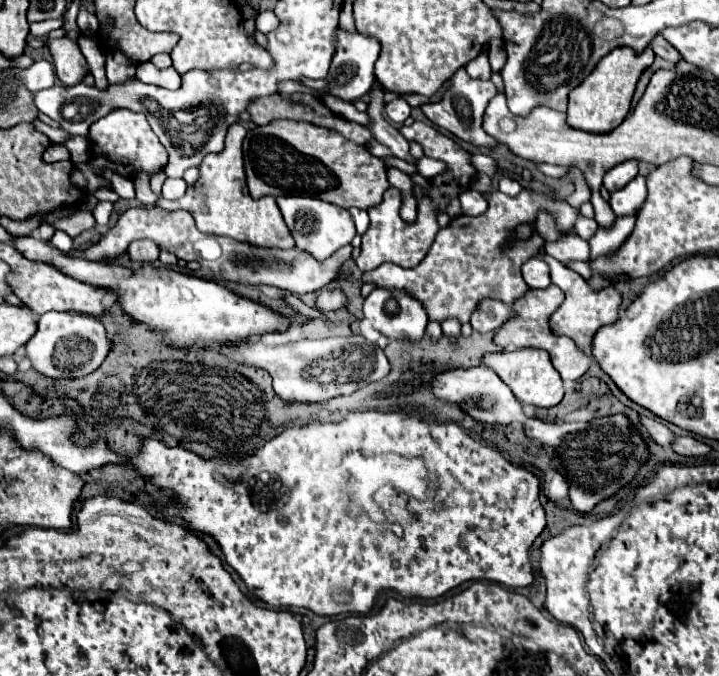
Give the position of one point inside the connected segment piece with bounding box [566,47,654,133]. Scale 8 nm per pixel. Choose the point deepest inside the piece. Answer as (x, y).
(599, 104)

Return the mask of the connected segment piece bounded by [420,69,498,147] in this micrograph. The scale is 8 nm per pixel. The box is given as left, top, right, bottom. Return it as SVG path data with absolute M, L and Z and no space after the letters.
M458 69L448 81L448 89L444 91L442 99L440 101L434 101L434 103L424 103L420 105L422 113L438 127L450 131L452 135L456 135L458 139L466 141L466 143L472 143L472 145L482 145L482 147L494 147L496 145L496 139L492 139L490 135L484 133L482 129L482 115L484 115L484 109L490 101L490 97L494 97L498 93L496 85L492 81L480 81L480 79L472 79L468 77L468 73L464 69Z

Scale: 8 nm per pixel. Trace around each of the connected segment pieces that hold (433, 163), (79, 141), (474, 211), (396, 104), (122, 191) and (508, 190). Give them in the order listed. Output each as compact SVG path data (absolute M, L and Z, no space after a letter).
M423 156L416 162L416 169L418 173L427 179L434 177L446 171L446 164L426 156Z
M68 135L68 139L62 143L68 151L70 151L70 159L74 163L78 161L88 161L90 157L90 147L88 147L88 141L84 137L74 137L74 135Z
M468 189L466 193L460 195L460 205L462 205L464 215L480 215L488 209L486 197L474 189Z
M396 97L392 103L386 103L386 115L392 123L404 123L404 119L408 119L410 115L410 105L404 97Z
M106 171L104 175L106 175L106 179L112 181L112 187L114 187L114 191L120 197L126 197L126 199L132 199L134 197L134 183L132 183L132 179L120 177L118 173L112 173L112 171Z
M504 177L502 181L500 181L500 191L502 193L506 193L506 195L518 195L520 191L522 191L522 185L518 183L518 181L514 181L514 179L508 179L508 177Z

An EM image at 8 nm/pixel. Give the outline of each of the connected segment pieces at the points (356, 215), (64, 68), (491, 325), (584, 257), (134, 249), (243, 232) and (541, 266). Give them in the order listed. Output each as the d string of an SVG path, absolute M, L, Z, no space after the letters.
M352 207L352 209L348 209L350 211L350 215L352 215L352 219L354 219L354 223L356 223L356 229L358 229L358 235L364 235L366 233L366 227L368 227L368 213L364 211L364 209L356 209L356 207Z
M52 39L50 41L50 51L54 57L54 69L58 79L72 87L78 85L84 75L90 75L90 67L88 61L84 59L84 55L80 53L80 47L76 41L70 39Z
M482 299L470 319L470 325L474 331L486 333L486 331L496 331L498 325L502 325L506 319L512 317L512 309L504 305L502 301L496 299Z
M562 235L560 241L546 243L544 249L564 265L570 261L588 261L588 245L582 245L582 239L578 235Z
M134 241L128 249L128 255L130 255L134 267L140 269L144 265L154 265L158 261L160 251L152 241Z
M234 123L228 129L226 145L222 153L210 153L204 157L200 165L200 179L196 187L188 187L186 195L178 201L158 199L156 207L162 209L186 209L194 215L196 227L208 235L226 235L242 243L250 243L254 247L276 247L276 249L292 249L294 239L280 215L276 199L252 199L246 189L246 175L242 165L242 141L246 137L246 127L242 123Z
M530 259L526 263L526 267L522 267L524 273L524 281L528 283L528 287L546 287L550 285L550 269L542 259Z

